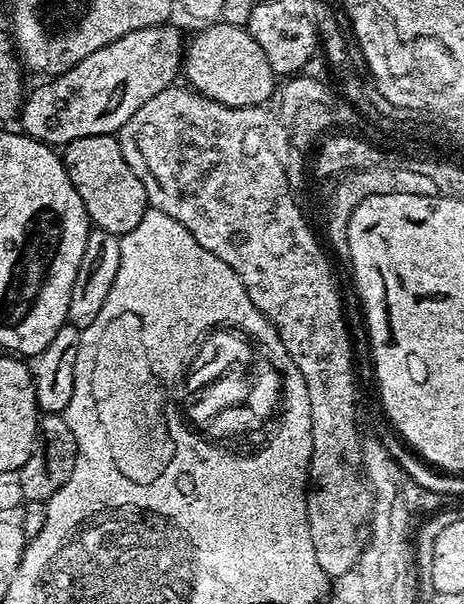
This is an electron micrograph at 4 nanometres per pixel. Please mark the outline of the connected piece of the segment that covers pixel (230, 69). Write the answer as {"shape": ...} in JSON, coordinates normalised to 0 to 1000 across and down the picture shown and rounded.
{"shape":[[[472,36],[450,38],[442,46],[448,48],[427,55],[416,66],[407,65],[401,73],[392,119],[399,127],[405,124],[403,137],[461,169],[478,169],[498,179],[575,174],[584,159],[588,164],[599,132],[582,103],[573,103],[573,89],[565,89],[565,76],[547,70],[532,46]]]}

